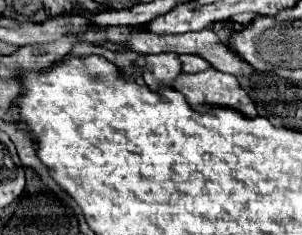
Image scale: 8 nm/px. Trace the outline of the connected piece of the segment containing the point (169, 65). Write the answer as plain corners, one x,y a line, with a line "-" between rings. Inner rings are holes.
171,53
147,55
145,57
145,65
155,75
155,81
157,83
163,83
163,85
171,85
171,81
181,73
179,55
171,55

